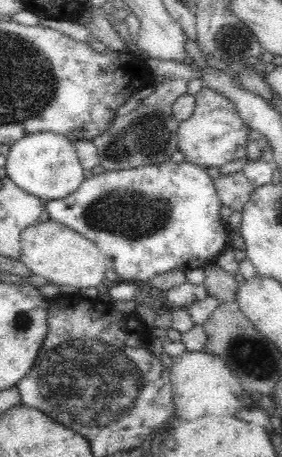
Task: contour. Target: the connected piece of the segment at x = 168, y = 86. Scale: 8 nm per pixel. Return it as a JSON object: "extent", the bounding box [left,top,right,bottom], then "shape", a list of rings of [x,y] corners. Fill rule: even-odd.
{"extent":[91,57,196,172],"shape":[[[150,57],[146,66],[151,82],[155,83],[154,92],[142,99],[136,109],[114,119],[106,132],[91,140],[98,153],[98,165],[106,172],[163,163],[170,161],[174,152],[180,151],[178,131],[181,122],[173,115],[173,104],[188,92],[188,83],[196,76],[194,65],[187,60],[178,62]]]}

